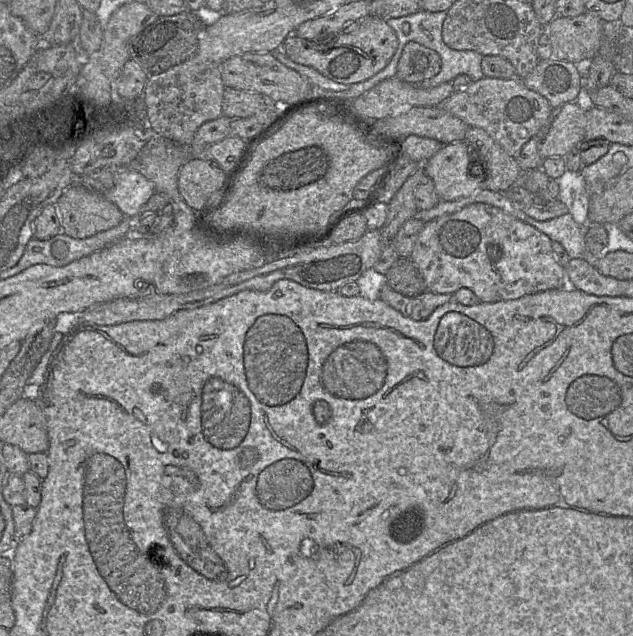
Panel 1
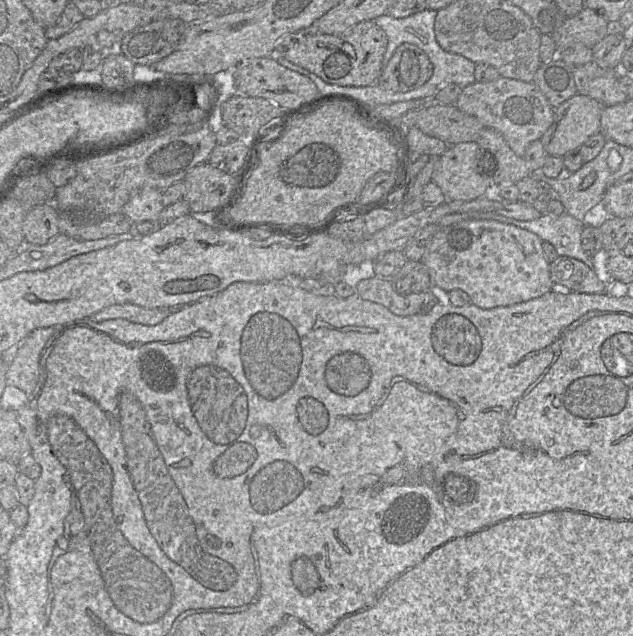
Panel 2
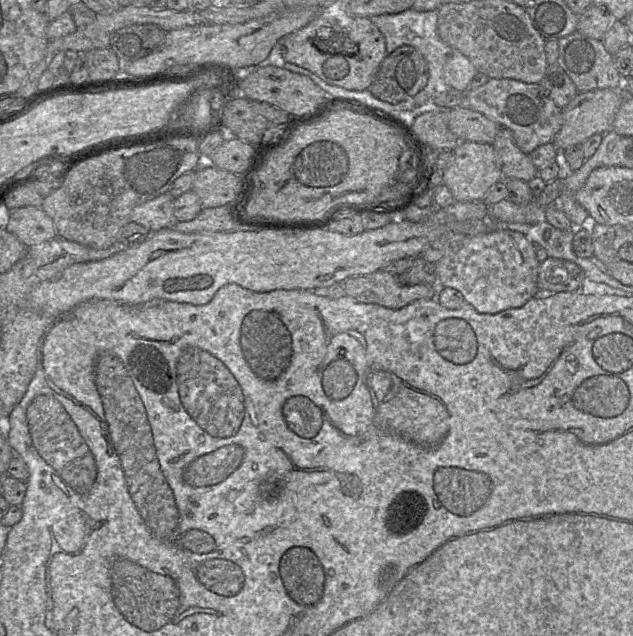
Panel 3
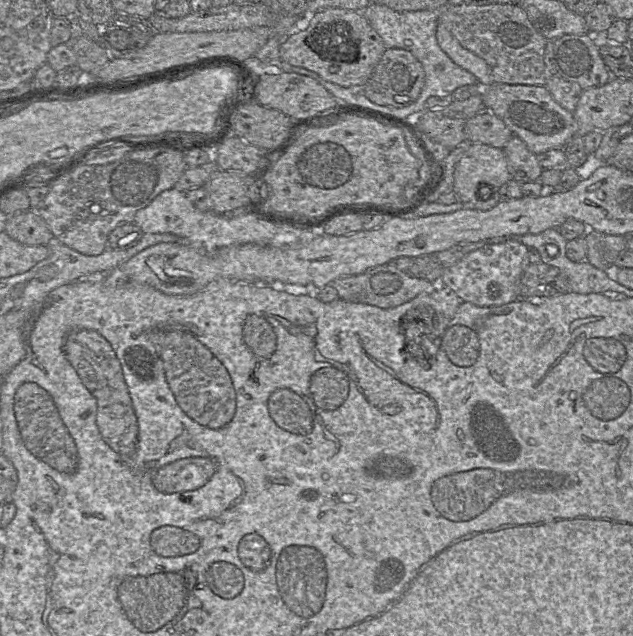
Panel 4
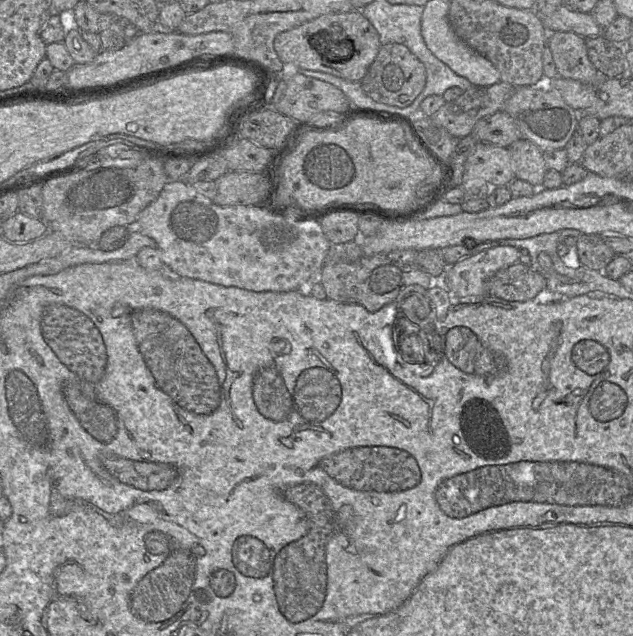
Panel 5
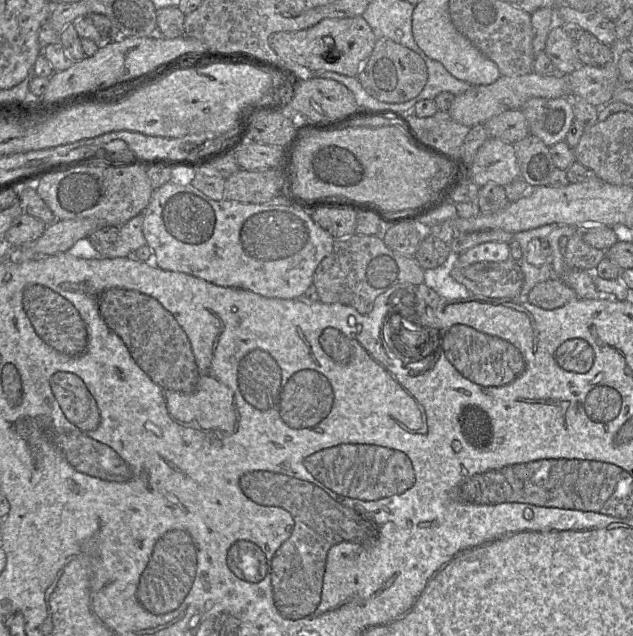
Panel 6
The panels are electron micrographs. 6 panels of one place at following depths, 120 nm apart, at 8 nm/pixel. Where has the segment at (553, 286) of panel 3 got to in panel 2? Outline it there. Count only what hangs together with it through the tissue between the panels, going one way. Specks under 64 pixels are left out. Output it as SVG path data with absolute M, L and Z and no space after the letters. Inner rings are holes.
M558 256L550 263L550 277L554 289L579 293L606 294L607 283L584 262L567 256Z

